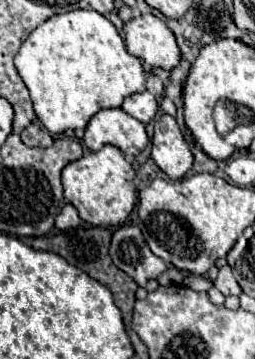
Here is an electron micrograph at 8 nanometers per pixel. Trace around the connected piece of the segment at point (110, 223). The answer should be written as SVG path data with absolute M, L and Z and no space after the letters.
M103 146L99 152L91 152L75 162L69 162L63 168L61 178L65 188L65 202L73 204L79 212L79 218L93 226L117 228L129 218L137 204L137 188L133 184L135 170L117 146Z

